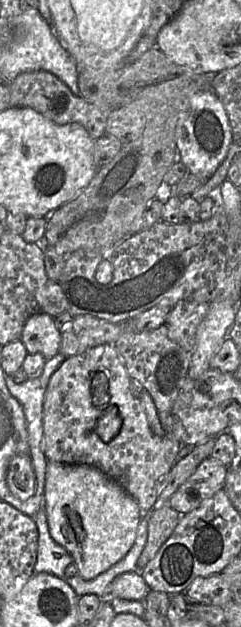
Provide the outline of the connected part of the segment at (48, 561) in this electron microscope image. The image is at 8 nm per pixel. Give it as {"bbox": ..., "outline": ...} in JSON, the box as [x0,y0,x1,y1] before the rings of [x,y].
{"bbox":[34,499,73,578],"outline":[[[43,499],[43,507],[34,516],[38,529],[38,550],[34,573],[50,573],[63,578],[66,567],[73,563],[73,559],[69,552],[51,537],[44,504]]]}

